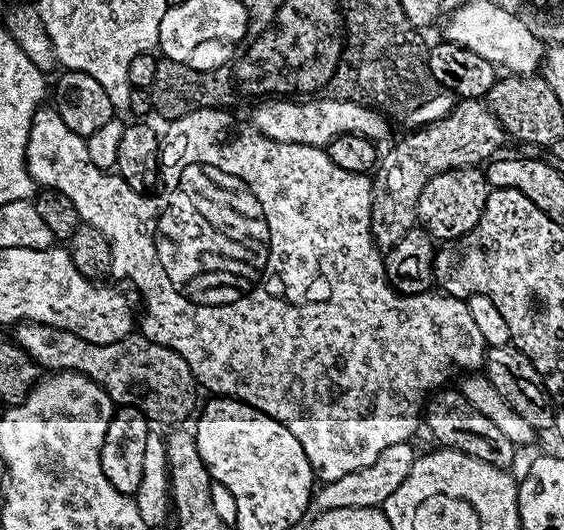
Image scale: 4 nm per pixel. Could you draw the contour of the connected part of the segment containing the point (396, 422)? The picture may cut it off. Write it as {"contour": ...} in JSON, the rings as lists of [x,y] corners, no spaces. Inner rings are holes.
{"contour":[[[42,107],[37,110],[33,117],[33,126],[27,139],[25,148],[25,165],[29,168],[30,175],[38,186],[63,191],[71,203],[75,203],[75,211],[79,211],[84,224],[95,227],[107,235],[111,243],[111,255],[113,256],[112,276],[126,277],[135,288],[141,292],[141,297],[145,300],[145,318],[140,318],[139,329],[144,337],[167,347],[171,351],[178,353],[191,367],[193,380],[198,386],[210,389],[210,394],[223,397],[232,397],[234,401],[244,401],[246,405],[255,407],[263,411],[271,419],[283,423],[295,439],[299,439],[299,447],[307,455],[307,463],[311,463],[314,478],[318,482],[324,483],[343,479],[343,475],[351,475],[351,471],[359,471],[363,467],[371,467],[387,447],[395,447],[395,443],[403,443],[412,438],[412,433],[423,425],[423,410],[427,405],[426,395],[440,390],[446,384],[445,381],[452,375],[456,369],[465,369],[464,371],[477,371],[484,366],[487,346],[480,333],[475,319],[471,319],[468,300],[459,297],[446,297],[440,291],[430,291],[420,293],[419,295],[403,295],[394,293],[389,285],[389,280],[385,274],[385,259],[382,250],[373,241],[373,232],[371,231],[371,203],[373,202],[373,182],[366,174],[352,173],[343,171],[343,167],[335,167],[331,163],[328,152],[324,148],[315,145],[300,145],[299,143],[283,143],[270,137],[265,137],[256,131],[248,131],[242,137],[237,137],[234,141],[229,141],[226,145],[221,145],[219,140],[219,131],[228,123],[229,117],[220,108],[200,109],[186,117],[180,117],[177,121],[168,122],[166,133],[163,133],[163,144],[161,147],[161,157],[177,157],[179,163],[187,161],[199,161],[205,163],[203,159],[197,157],[197,133],[201,139],[209,139],[209,151],[213,161],[227,171],[237,171],[237,173],[247,173],[247,179],[243,179],[243,185],[249,187],[249,197],[259,197],[265,207],[263,223],[267,229],[267,251],[265,259],[259,263],[249,263],[247,257],[235,257],[229,253],[229,243],[223,233],[213,231],[211,219],[199,215],[195,209],[191,209],[187,203],[179,203],[171,197],[167,201],[160,201],[157,205],[157,219],[155,221],[141,221],[141,200],[146,196],[145,193],[137,193],[129,188],[129,184],[117,176],[116,172],[106,171],[95,167],[91,163],[91,155],[87,155],[85,146],[86,138],[75,135],[63,119],[59,119],[57,110],[52,107]]]}

